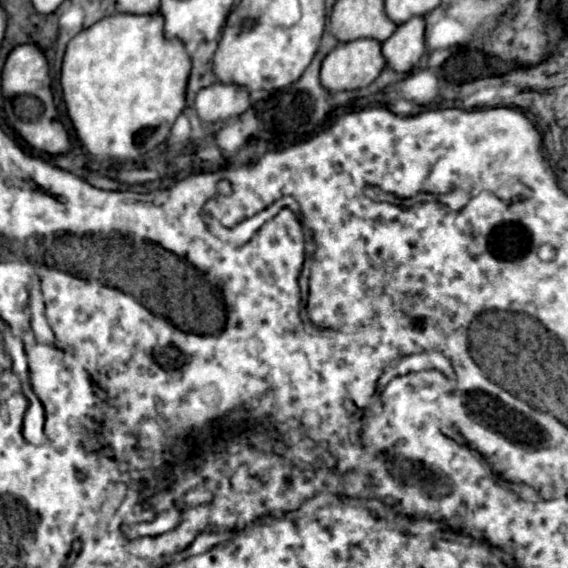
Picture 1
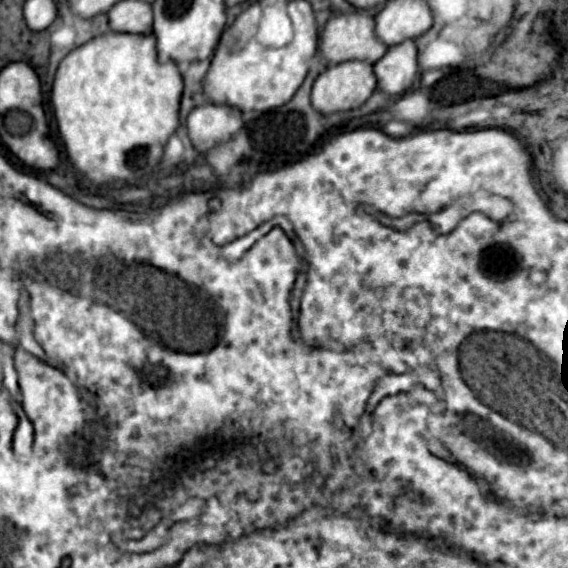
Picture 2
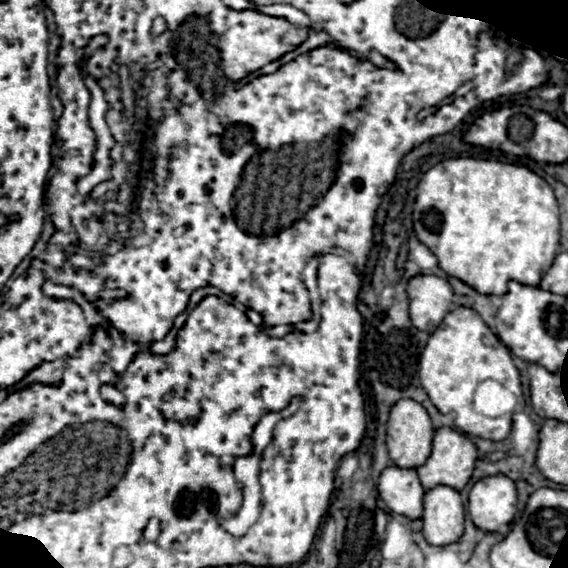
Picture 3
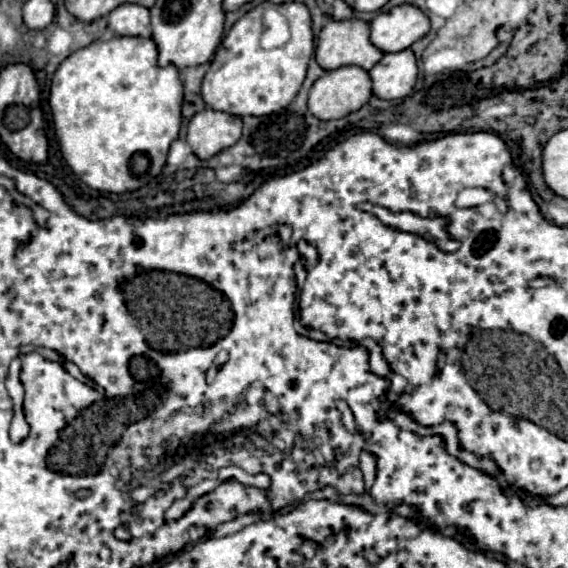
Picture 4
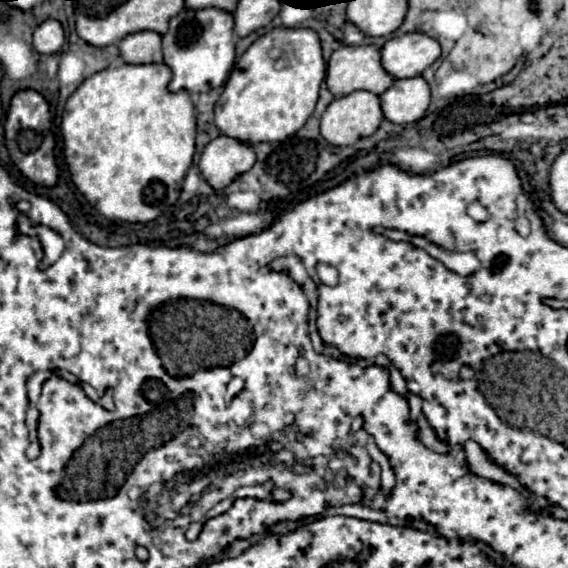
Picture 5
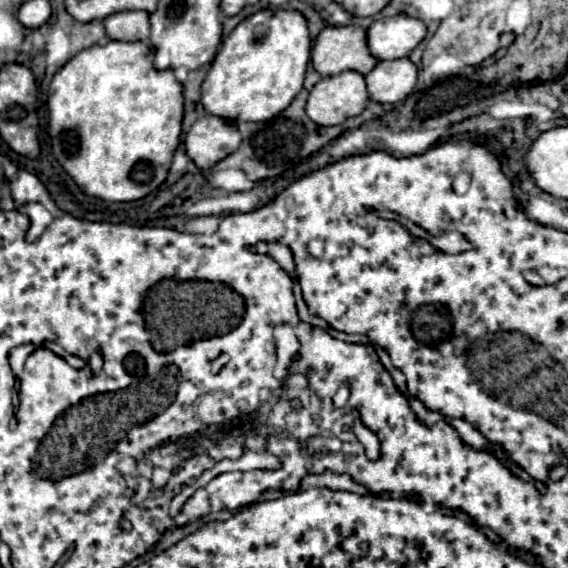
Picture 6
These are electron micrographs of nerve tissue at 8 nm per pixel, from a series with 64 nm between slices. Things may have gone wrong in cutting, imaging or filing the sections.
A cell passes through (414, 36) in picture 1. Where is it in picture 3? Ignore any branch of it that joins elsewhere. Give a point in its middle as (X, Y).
(399, 489)

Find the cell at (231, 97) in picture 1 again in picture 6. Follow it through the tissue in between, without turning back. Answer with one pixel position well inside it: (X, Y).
(214, 138)

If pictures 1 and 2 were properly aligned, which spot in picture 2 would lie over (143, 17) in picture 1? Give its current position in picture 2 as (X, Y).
(136, 35)

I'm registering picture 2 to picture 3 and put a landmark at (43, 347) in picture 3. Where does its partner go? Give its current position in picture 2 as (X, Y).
(419, 457)

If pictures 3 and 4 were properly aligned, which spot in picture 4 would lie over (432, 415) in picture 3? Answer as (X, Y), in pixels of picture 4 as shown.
(314, 76)

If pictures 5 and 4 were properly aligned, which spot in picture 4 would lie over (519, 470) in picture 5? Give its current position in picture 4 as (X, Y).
(502, 449)

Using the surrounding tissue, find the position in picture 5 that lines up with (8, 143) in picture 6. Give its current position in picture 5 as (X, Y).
(22, 169)

